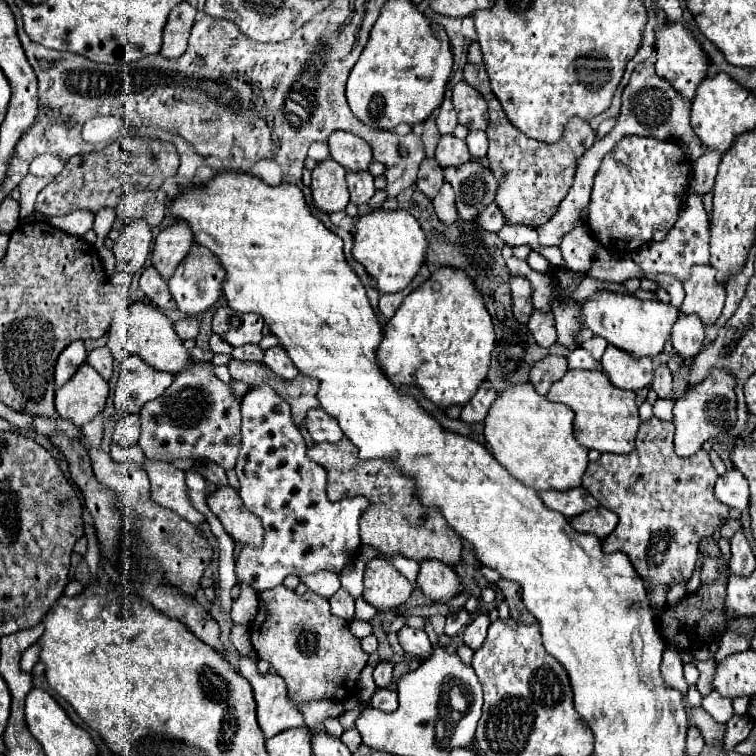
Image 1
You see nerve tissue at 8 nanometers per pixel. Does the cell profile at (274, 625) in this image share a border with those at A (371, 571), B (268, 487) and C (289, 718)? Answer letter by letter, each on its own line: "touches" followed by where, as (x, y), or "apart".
A: apart
B: touches (270, 588)
C: touches (285, 684)

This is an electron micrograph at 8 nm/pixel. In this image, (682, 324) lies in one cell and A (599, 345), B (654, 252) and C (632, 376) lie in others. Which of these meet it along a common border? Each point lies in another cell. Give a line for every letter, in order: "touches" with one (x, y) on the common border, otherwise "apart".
A: apart
B: apart
C: apart

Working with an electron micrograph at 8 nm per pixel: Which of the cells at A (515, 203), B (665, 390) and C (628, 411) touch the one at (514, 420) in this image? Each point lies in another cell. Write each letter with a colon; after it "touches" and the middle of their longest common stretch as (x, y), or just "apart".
A: apart
B: apart
C: touches (572, 422)

